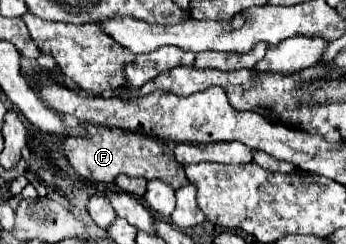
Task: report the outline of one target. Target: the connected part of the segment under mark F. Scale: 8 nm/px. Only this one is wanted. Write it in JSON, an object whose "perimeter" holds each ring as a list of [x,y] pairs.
{"perimeter":[[[85,125],[87,135],[85,137],[71,137],[63,141],[63,153],[69,159],[75,173],[79,173],[85,179],[111,183],[117,175],[125,173],[129,177],[145,177],[149,179],[161,179],[173,189],[179,189],[187,185],[185,167],[175,161],[173,149],[169,145],[163,145],[157,139],[145,137],[141,133],[129,133],[123,129],[107,129],[97,125]]]}

